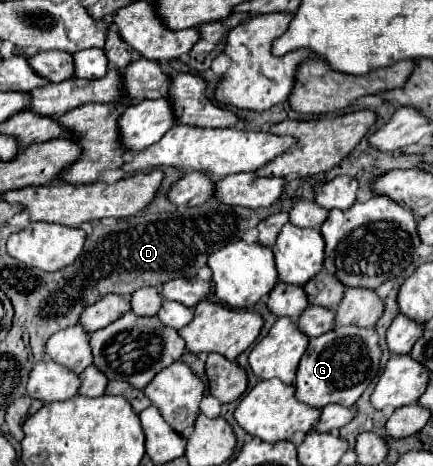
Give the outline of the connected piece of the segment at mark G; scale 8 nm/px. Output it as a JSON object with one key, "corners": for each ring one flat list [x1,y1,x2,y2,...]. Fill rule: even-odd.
{"corners":[[340,326,322,336,310,338,296,372,296,396,314,408,324,408,334,402,354,406,354,402,378,376,380,358,382,350,378,344,378,332,374,328]]}

